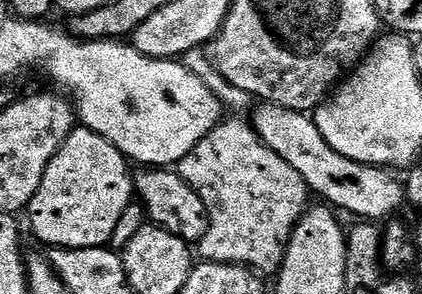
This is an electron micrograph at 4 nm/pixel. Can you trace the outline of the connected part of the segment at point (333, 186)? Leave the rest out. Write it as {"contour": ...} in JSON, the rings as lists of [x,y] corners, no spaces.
{"contour":[[[273,102],[258,107],[251,117],[255,133],[261,137],[263,144],[267,144],[267,148],[271,148],[271,152],[275,152],[275,156],[283,156],[283,160],[287,160],[287,164],[303,176],[310,191],[316,197],[318,194],[321,197],[318,199],[324,200],[330,207],[346,210],[357,220],[389,220],[400,206],[406,205],[405,188],[400,177],[392,178],[389,175],[392,173],[380,166],[368,166],[347,156],[339,156],[339,152],[323,140],[323,132],[319,132],[308,113],[276,106]]]}

